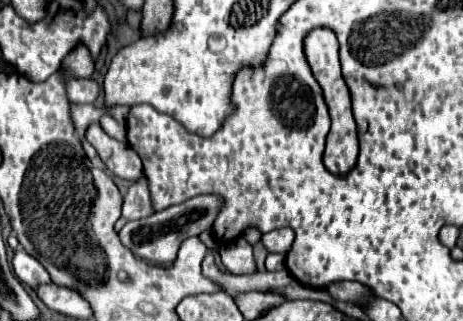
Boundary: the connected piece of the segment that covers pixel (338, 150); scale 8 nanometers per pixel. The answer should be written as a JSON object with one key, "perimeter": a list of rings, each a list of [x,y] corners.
{"perimeter":[[[311,30],[311,34],[305,36],[305,56],[309,62],[309,68],[315,76],[315,80],[321,84],[325,102],[329,106],[331,114],[331,132],[327,134],[327,148],[323,154],[323,164],[325,168],[335,174],[335,176],[345,176],[347,172],[353,170],[359,154],[359,144],[357,144],[357,128],[355,120],[351,114],[351,96],[347,92],[347,86],[341,76],[341,66],[339,66],[339,44],[335,40],[335,34],[331,30]]]}

